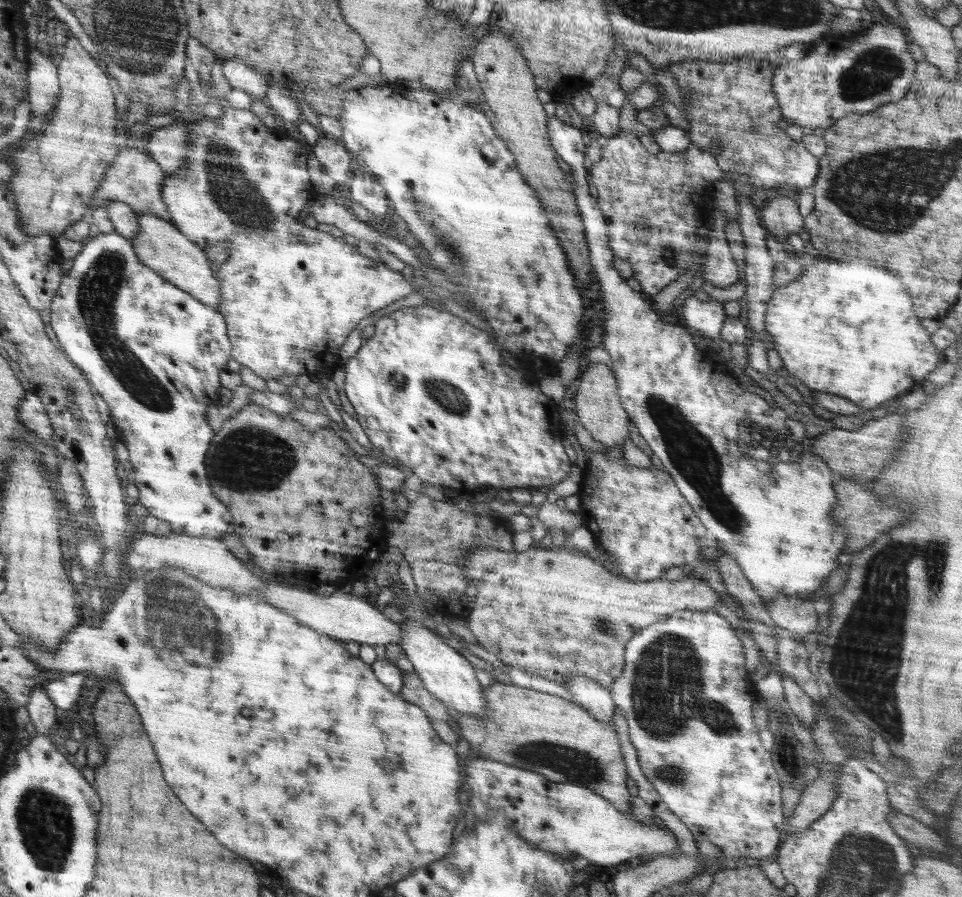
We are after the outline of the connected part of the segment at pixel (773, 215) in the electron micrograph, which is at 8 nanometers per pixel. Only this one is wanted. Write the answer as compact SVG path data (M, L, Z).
M787 196L764 198L759 205L762 226L768 234L785 240L789 234L803 230L803 217L800 215L797 201Z

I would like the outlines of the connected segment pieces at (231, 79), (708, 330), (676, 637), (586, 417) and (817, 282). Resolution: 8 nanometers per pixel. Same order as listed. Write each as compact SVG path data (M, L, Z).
M241 58L224 60L222 72L232 88L243 90L254 99L261 100L269 89L269 80L250 68Z
M690 297L684 300L684 318L687 327L697 330L698 334L707 337L718 337L720 329L727 319L724 305L710 299L700 302L697 298Z
M713 609L676 611L656 622L656 624L640 629L638 634L632 636L630 642L626 644L624 661L623 671L616 679L616 682L612 683L611 700L614 702L615 707L620 708L623 712L626 724L628 724L630 742L636 748L640 769L642 769L650 784L653 784L654 790L658 791L662 802L686 824L686 828L692 832L692 836L696 841L708 840L708 842L712 842L712 844L721 848L726 858L743 859L752 862L773 859L787 830L786 818L782 812L783 793L781 792L778 774L776 774L772 763L771 754L768 750L762 748L760 738L758 738L760 729L754 723L752 707L755 704L761 704L762 701L757 693L748 692L754 686L748 684L752 679L748 676L749 673L746 672L744 647L736 634L736 630L732 629L728 621Z
M595 362L580 374L571 405L572 414L584 425L586 432L605 448L622 446L624 440L629 439L629 416L620 402L616 377L606 364Z
M821 257L818 261L814 260L813 265L804 267L801 275L794 282L778 287L778 290L774 292L774 296L770 298L768 308L766 308L765 330L774 339L774 350L780 355L783 367L790 374L794 374L796 378L799 378L812 391L820 391L847 398L856 403L862 411L876 410L877 406L886 402L886 400L892 400L894 397L919 390L920 385L928 377L928 374L940 364L940 353L931 341L931 334L928 334L924 330L924 327L920 324L920 320L918 320L918 316L914 314L912 302L910 296L908 296L908 292L904 290L902 282L898 280L898 276L890 274L884 268L876 268L874 264L866 264L860 257L844 261Z

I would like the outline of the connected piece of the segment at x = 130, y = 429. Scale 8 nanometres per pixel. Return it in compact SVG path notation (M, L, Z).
M116 231L101 235L94 233L84 242L80 254L77 254L72 260L72 268L63 275L58 291L50 303L51 321L47 329L58 346L69 354L70 360L78 368L82 368L82 372L85 372L86 376L90 376L90 384L94 384L96 392L108 404L108 408L112 412L111 420L116 427L117 438L122 440L129 450L129 459L135 476L134 484L139 490L139 502L148 509L150 515L171 524L172 533L222 540L223 535L232 533L233 516L228 514L226 504L212 492L210 481L206 476L204 459L208 446L210 446L210 440L214 436L212 428L206 422L206 410L208 410L208 404L212 404L212 402L216 404L218 400L220 373L222 370L226 370L226 364L229 364L230 360L230 350L233 350L233 346L230 346L228 322L225 320L225 315L213 306L199 301L184 289L178 288L172 282L165 281L165 278L153 268L148 268L141 260L138 260L132 241Z

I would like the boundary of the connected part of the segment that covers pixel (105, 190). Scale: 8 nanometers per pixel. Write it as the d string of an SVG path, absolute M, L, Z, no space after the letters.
M140 145L138 148L124 146L122 152L114 160L113 166L110 166L106 171L105 179L102 180L101 187L98 188L98 194L90 199L90 208L86 215L94 213L107 200L117 200L128 204L138 215L154 214L154 216L162 217L162 220L174 225L174 221L170 219L168 208L161 199L162 182L166 176L164 170L146 152L144 145Z

